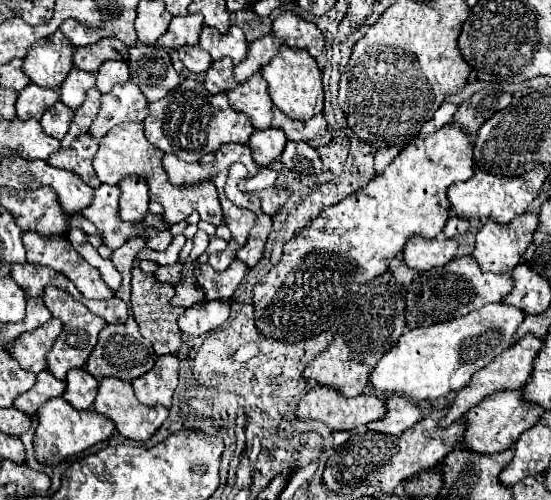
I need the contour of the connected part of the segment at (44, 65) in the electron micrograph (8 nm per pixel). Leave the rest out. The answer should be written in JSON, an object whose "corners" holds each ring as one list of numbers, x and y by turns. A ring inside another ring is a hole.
{"corners":[[60,32,60,40,56,36,48,36,38,40,24,58,24,72,30,80,42,88,60,88,68,72,72,70,72,52,74,46]]}

